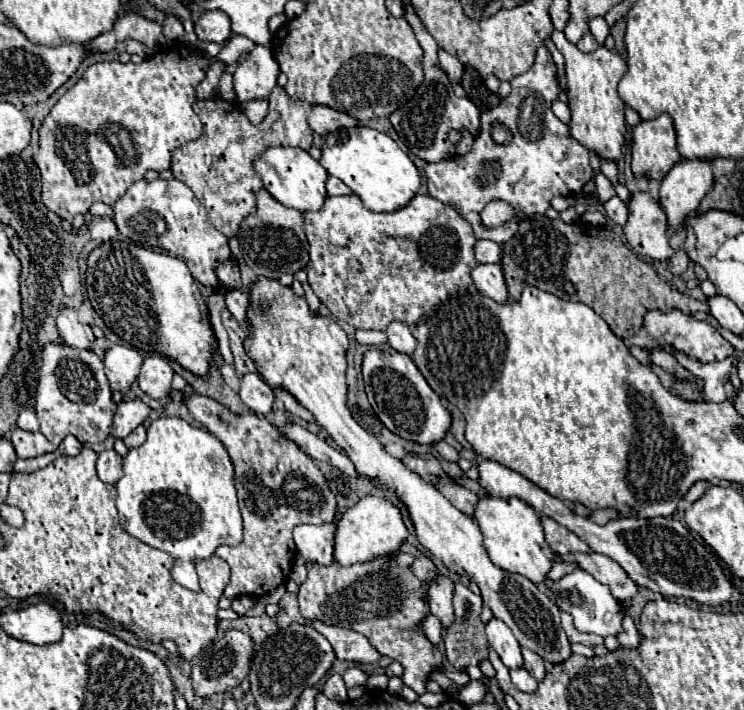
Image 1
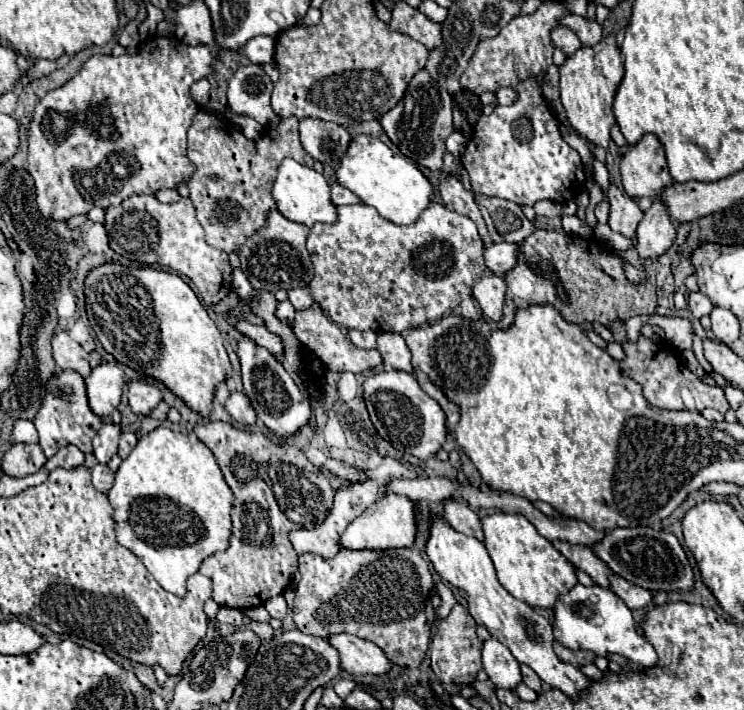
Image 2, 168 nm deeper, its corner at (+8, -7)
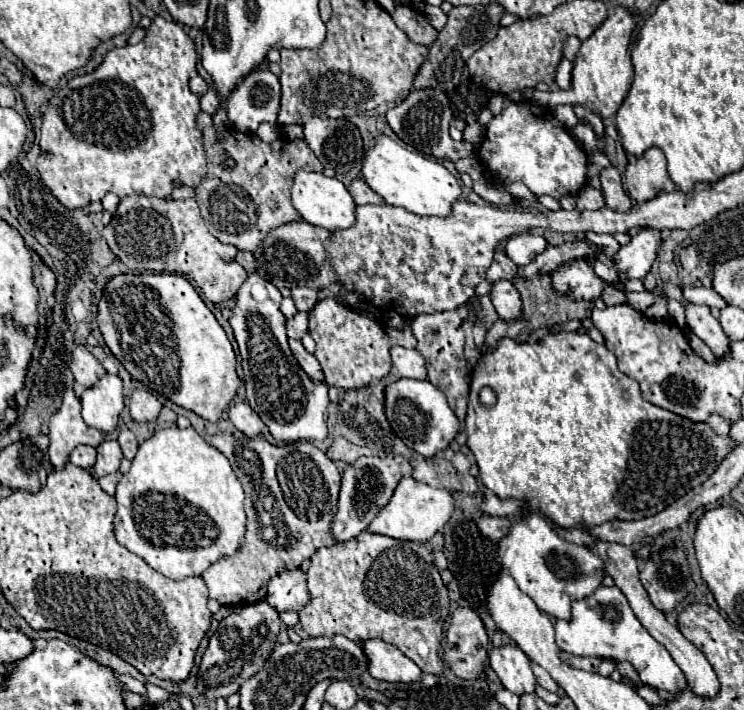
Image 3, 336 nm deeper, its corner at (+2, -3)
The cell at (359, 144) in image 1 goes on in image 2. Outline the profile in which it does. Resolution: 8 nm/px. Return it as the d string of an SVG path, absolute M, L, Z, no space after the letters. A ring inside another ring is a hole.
M370 135L354 137L348 153L334 171L340 185L356 193L366 205L372 205L382 217L398 225L416 223L418 215L432 203L434 197L434 185L412 161L394 153L388 145Z

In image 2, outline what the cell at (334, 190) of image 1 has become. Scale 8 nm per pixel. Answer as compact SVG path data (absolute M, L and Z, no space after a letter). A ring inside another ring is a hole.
M330 183L330 189L332 189L332 203L334 205L352 205L352 203L360 203L358 195L354 195L350 189L342 187L340 183Z

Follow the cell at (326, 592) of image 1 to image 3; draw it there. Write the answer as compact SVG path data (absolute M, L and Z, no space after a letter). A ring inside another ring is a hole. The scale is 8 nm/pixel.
M362 531L348 543L320 547L310 557L306 589L310 601L300 611L300 623L310 637L344 635L356 643L378 637L396 645L424 673L442 673L438 647L450 601L432 551L422 543Z

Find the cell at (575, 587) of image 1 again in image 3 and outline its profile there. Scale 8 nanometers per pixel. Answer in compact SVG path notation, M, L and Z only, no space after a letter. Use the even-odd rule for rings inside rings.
M600 585L592 595L580 601L572 601L572 619L556 621L556 645L572 655L630 661L634 663L640 681L660 691L676 693L686 687L686 679L680 667L672 661L670 653L640 625L618 587Z

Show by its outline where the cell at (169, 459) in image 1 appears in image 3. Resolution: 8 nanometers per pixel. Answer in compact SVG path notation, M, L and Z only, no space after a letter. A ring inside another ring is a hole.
M192 427L160 429L146 439L138 447L130 471L120 479L114 497L118 501L118 513L114 519L118 543L170 579L202 575L216 559L232 555L232 551L240 547L240 539L244 539L244 489L228 459L216 447L208 445Z

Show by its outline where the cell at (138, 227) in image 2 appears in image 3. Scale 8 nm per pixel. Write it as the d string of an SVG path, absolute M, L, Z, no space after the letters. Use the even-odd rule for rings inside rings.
M122 197L120 205L104 229L112 253L130 269L154 273L178 273L202 289L202 295L212 303L228 301L236 295L246 271L236 263L238 249L220 243L206 229L196 199L166 201L158 197Z

